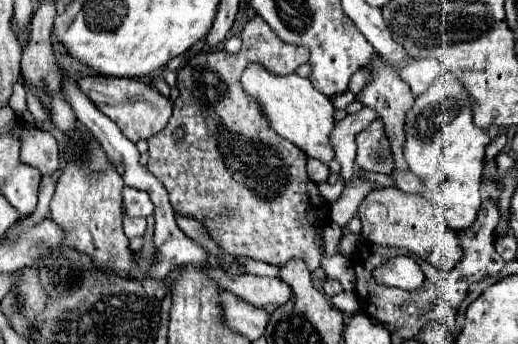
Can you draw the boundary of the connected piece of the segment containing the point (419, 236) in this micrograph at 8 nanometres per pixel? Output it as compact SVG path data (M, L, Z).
M377 188L369 192L359 206L359 218L363 224L361 236L367 242L411 250L443 272L451 270L461 258L455 230L445 224L441 212L435 210L435 206L431 206L421 194L407 194L399 188Z

